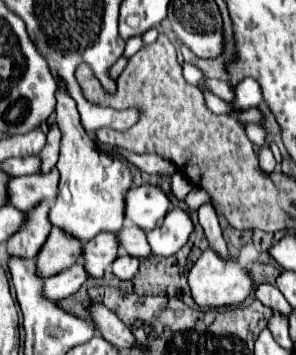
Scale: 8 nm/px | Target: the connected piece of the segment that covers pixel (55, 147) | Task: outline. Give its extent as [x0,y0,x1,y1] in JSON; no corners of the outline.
[38,122,60,174]

